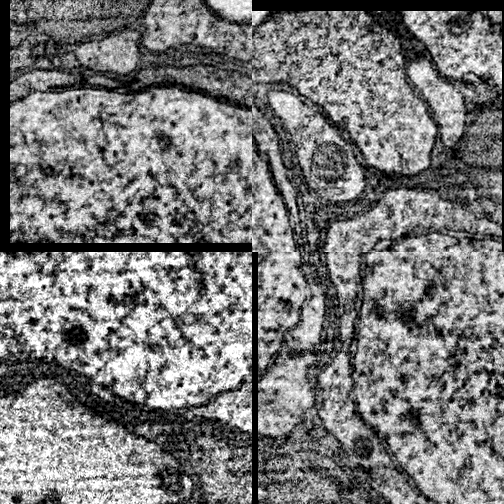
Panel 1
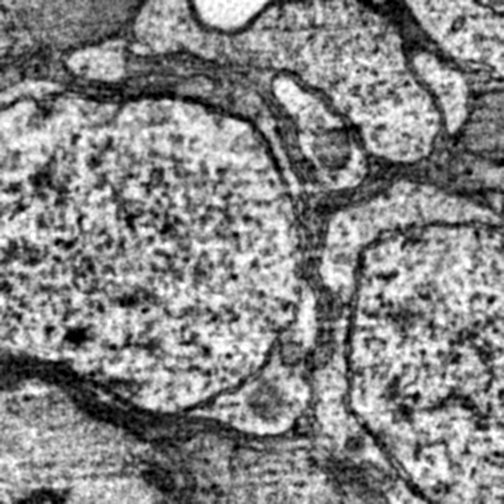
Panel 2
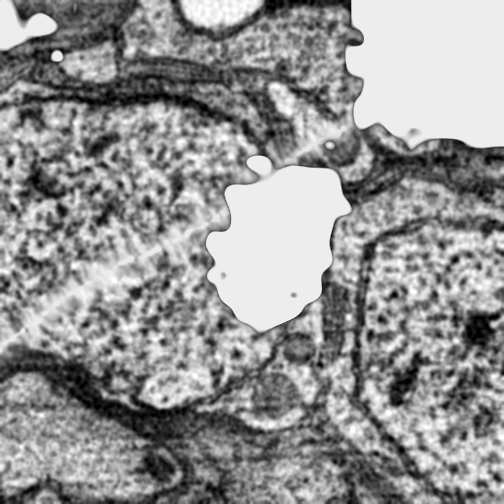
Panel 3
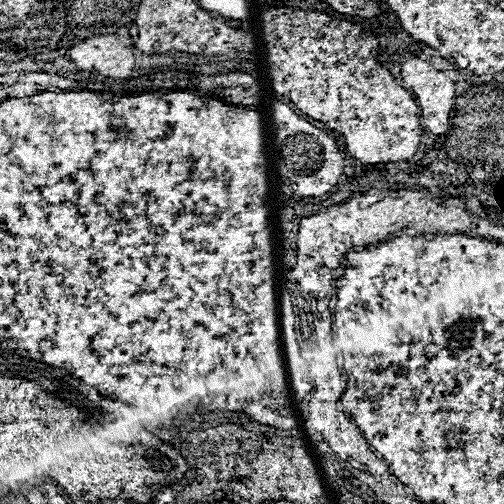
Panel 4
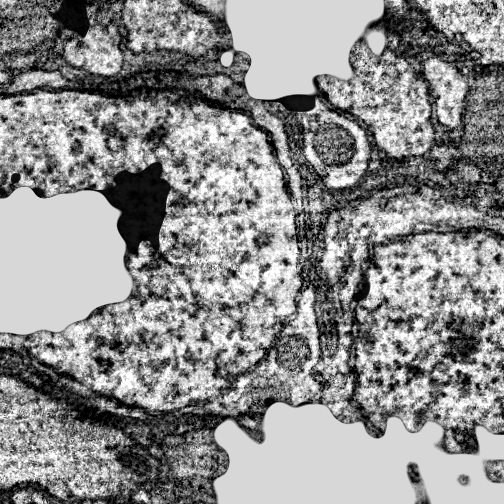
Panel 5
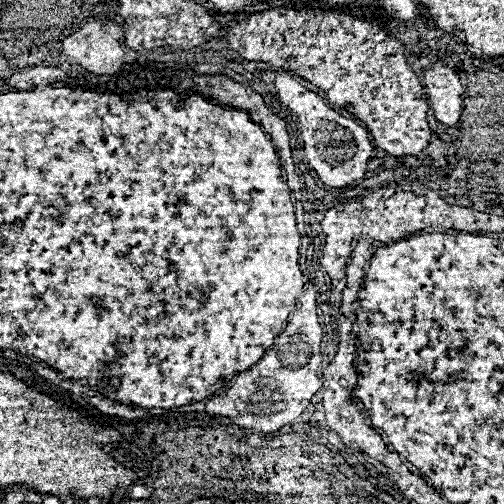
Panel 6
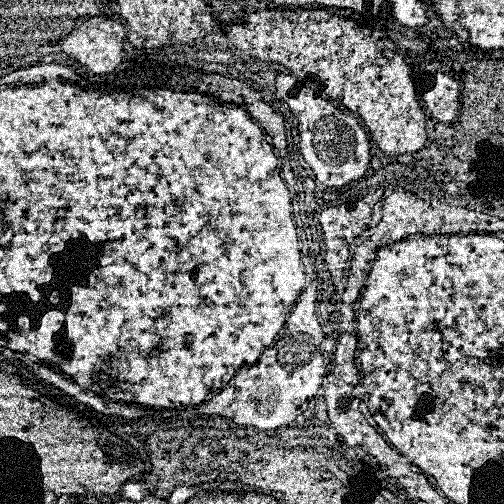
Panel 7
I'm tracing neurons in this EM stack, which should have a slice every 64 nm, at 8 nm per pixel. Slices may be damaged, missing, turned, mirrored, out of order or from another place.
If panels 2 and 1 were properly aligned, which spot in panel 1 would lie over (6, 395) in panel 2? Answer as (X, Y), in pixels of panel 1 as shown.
(6, 394)

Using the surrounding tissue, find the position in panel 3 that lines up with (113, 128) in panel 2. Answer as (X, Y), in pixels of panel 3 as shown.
(106, 133)

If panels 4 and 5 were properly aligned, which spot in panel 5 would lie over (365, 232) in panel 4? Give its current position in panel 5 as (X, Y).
(387, 226)

